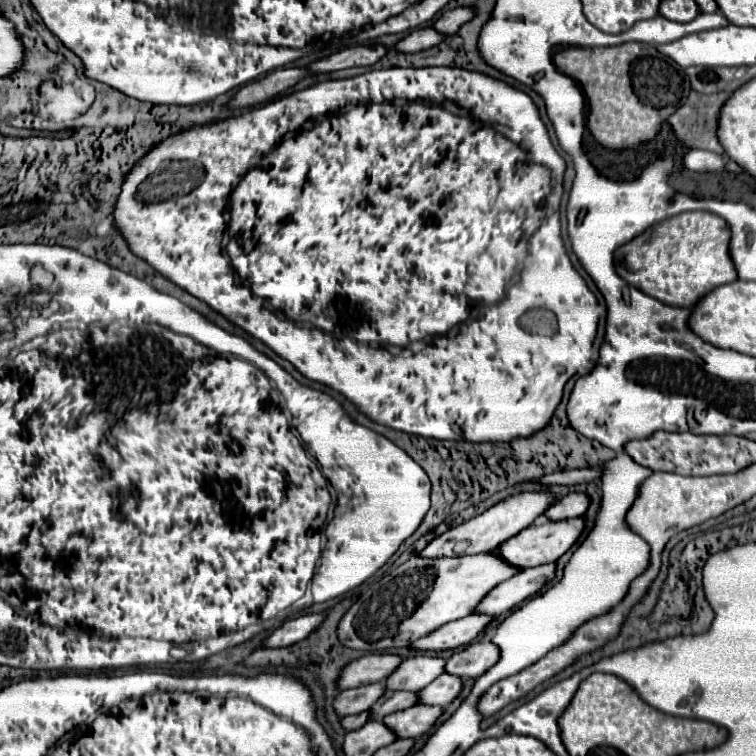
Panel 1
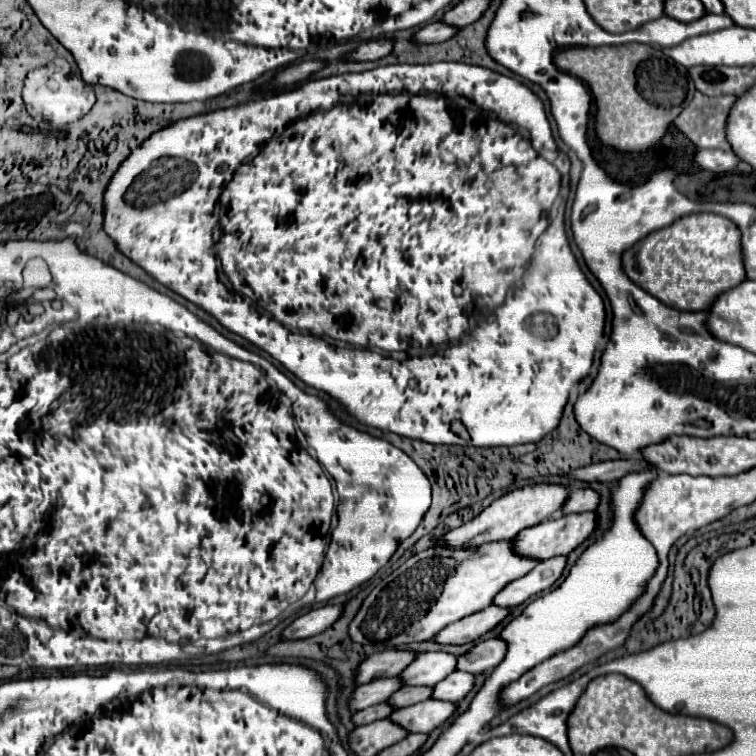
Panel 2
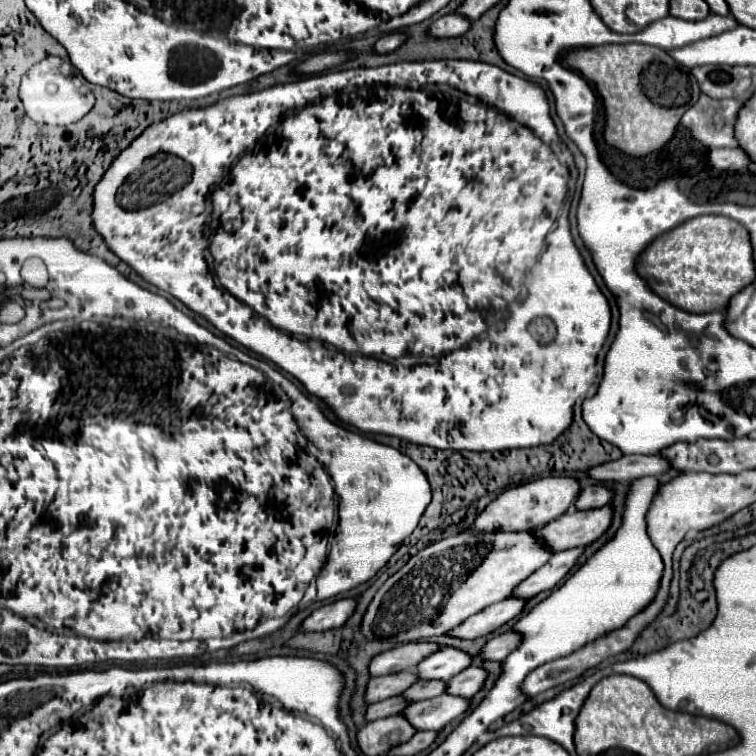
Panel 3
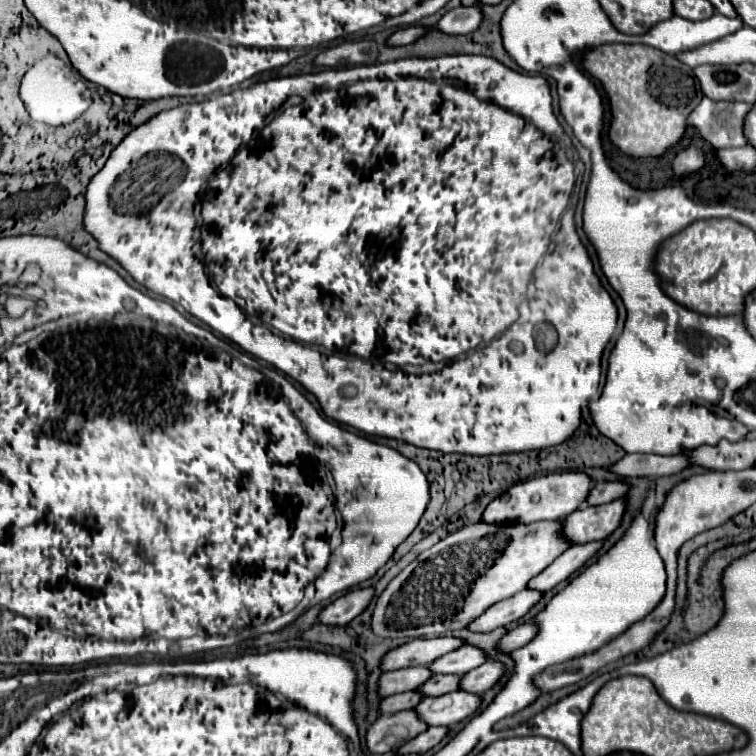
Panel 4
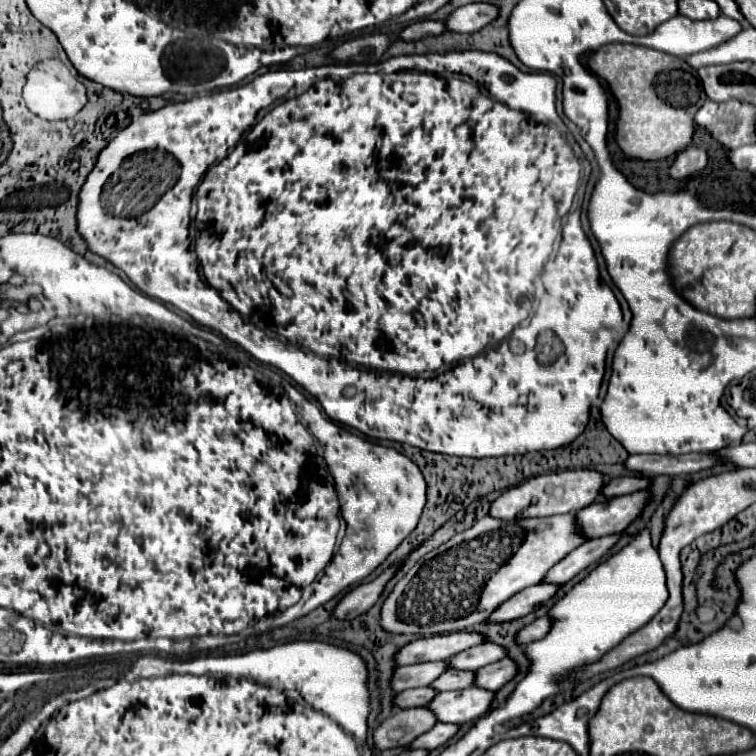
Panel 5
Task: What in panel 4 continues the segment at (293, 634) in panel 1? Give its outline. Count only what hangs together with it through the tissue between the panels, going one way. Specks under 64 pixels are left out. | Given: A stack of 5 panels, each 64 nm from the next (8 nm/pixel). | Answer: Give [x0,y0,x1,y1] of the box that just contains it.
[320,586,374,626]

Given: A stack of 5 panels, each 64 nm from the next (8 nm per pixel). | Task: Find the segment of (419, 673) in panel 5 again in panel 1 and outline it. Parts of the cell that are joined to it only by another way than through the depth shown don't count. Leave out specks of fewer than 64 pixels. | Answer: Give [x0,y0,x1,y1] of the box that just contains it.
[334,682,386,716]

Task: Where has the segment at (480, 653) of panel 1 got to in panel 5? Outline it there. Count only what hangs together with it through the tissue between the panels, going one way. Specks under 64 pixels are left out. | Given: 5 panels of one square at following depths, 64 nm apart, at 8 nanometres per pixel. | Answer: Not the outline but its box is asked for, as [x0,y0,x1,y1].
[516,616,550,644]

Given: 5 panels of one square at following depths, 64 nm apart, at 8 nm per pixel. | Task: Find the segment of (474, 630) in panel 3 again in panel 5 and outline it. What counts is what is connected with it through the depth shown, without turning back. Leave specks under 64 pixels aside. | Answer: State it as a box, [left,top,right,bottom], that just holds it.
[488,582,560,622]

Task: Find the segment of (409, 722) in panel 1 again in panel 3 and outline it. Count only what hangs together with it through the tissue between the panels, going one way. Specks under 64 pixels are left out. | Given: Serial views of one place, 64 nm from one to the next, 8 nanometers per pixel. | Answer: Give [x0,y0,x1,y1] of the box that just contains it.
[404,694,470,730]

